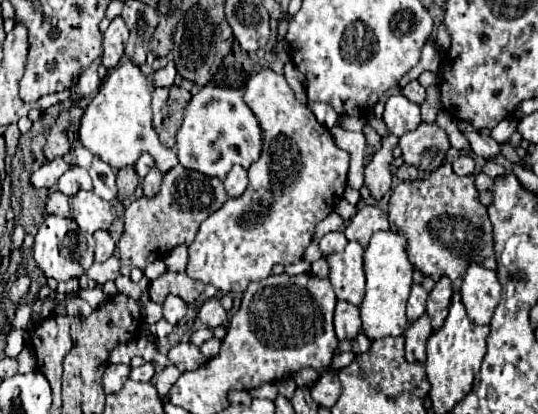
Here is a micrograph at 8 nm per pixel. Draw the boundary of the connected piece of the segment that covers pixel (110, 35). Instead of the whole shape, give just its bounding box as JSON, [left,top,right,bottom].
[102,18,128,68]

